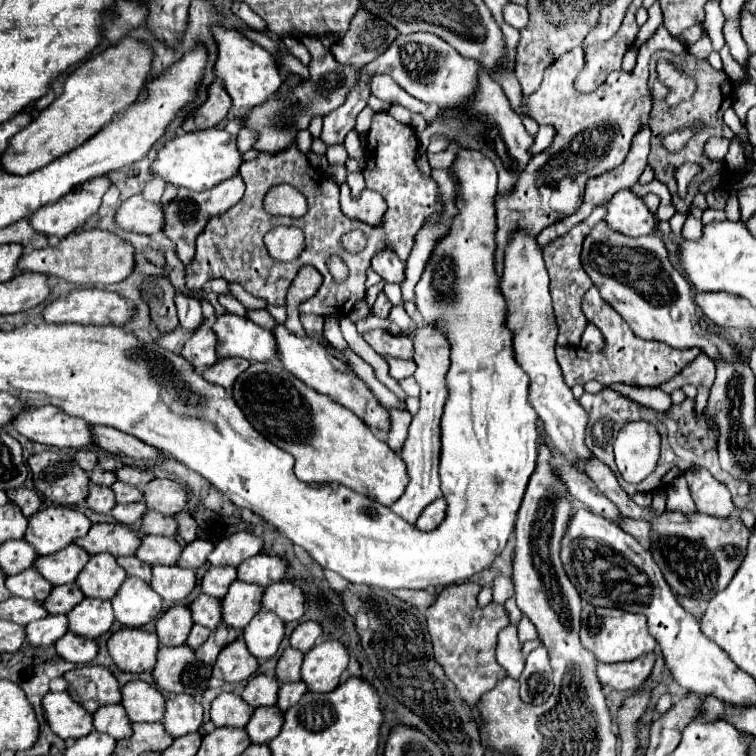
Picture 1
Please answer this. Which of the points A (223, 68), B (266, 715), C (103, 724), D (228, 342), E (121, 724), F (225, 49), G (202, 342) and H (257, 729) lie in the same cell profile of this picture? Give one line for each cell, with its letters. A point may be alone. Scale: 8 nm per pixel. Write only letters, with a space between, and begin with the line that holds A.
A F
B H
C E
D
G

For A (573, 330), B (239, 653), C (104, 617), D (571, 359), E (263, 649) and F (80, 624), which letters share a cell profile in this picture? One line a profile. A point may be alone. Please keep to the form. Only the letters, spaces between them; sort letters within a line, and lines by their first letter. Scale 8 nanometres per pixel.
A
B
C F
D
E

